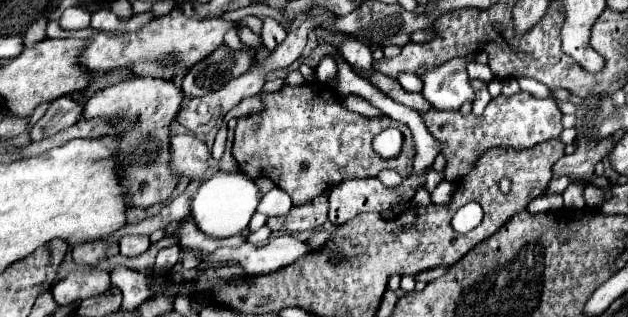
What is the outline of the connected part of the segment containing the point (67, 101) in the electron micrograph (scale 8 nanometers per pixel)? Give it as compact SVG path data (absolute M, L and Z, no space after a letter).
M60 97L50 103L46 115L28 131L32 141L40 141L44 137L52 137L58 131L64 131L78 123L82 117L82 105L72 97Z

